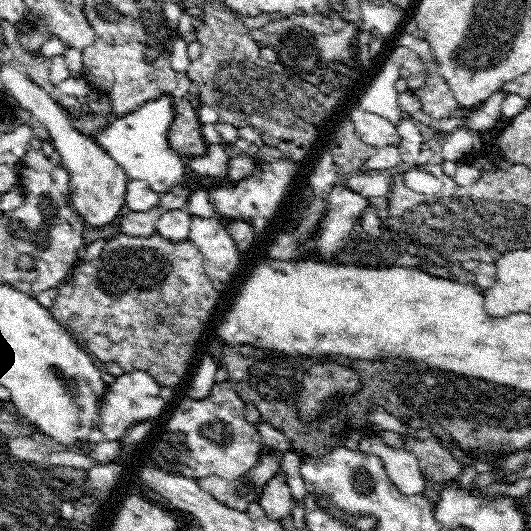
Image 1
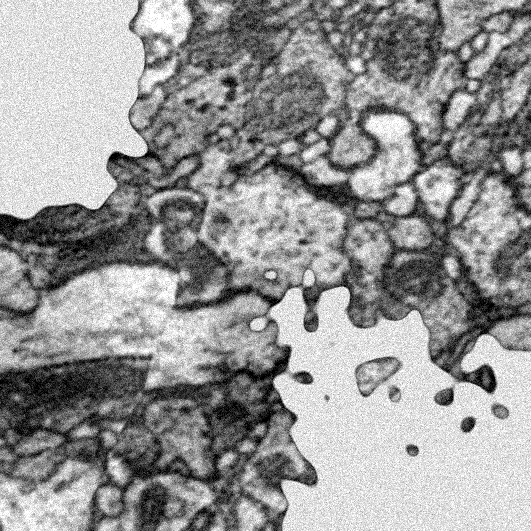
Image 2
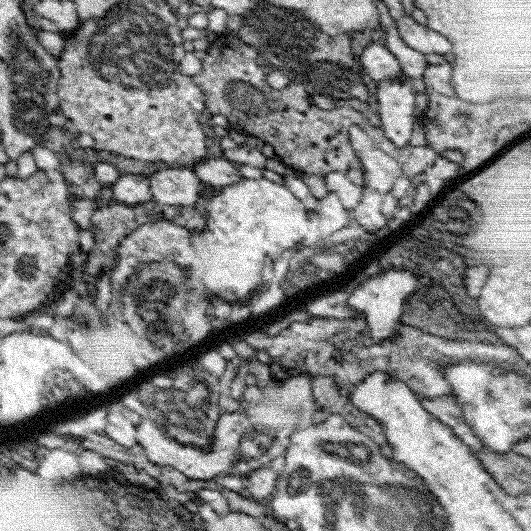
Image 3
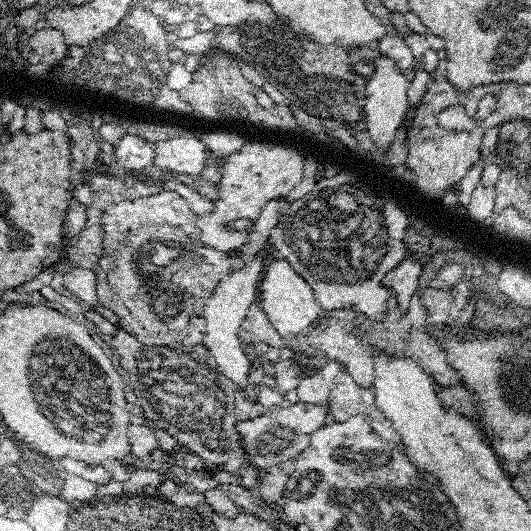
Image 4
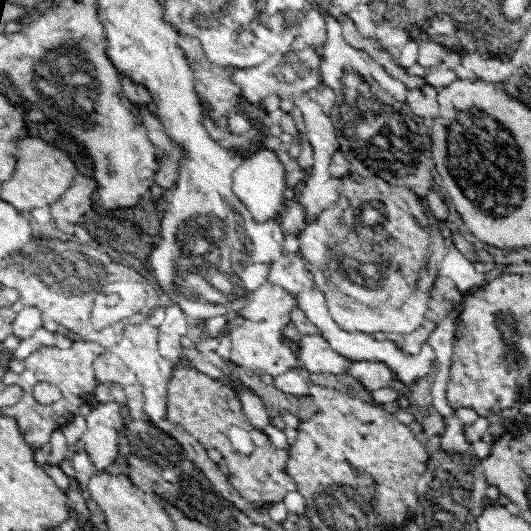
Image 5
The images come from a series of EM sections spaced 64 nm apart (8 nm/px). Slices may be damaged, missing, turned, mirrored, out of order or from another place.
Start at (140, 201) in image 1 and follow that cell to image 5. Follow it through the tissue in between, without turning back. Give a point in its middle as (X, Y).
(373, 375)

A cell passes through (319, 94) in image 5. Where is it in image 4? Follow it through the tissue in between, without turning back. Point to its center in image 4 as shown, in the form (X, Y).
(244, 409)

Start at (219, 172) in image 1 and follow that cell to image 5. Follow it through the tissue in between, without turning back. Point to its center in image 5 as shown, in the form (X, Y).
(291, 382)

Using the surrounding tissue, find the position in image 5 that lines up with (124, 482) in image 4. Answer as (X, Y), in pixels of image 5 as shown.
(454, 69)

